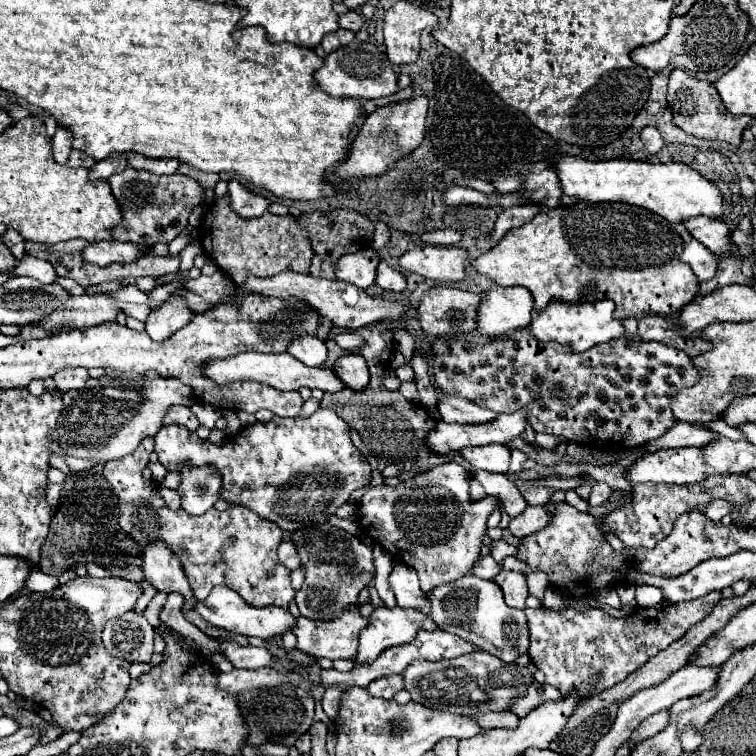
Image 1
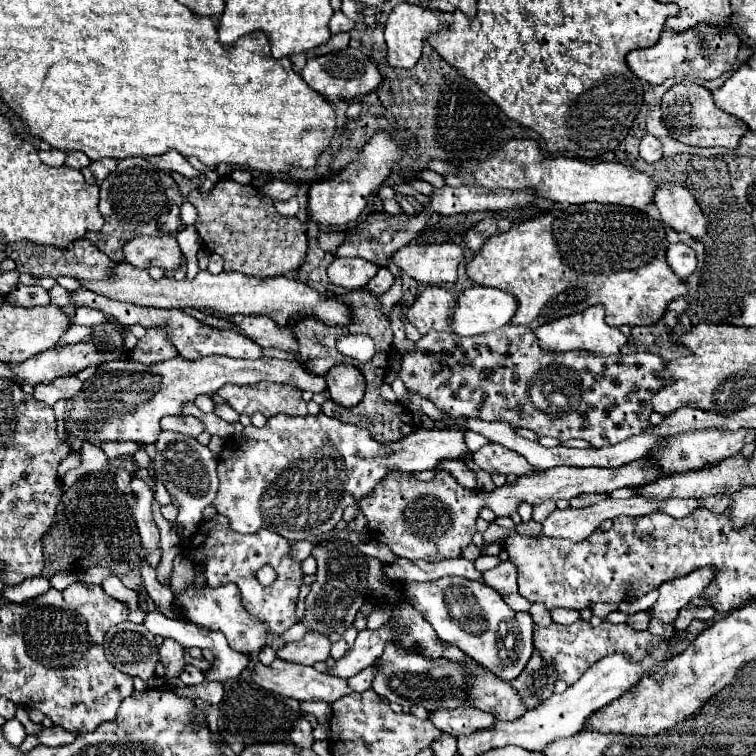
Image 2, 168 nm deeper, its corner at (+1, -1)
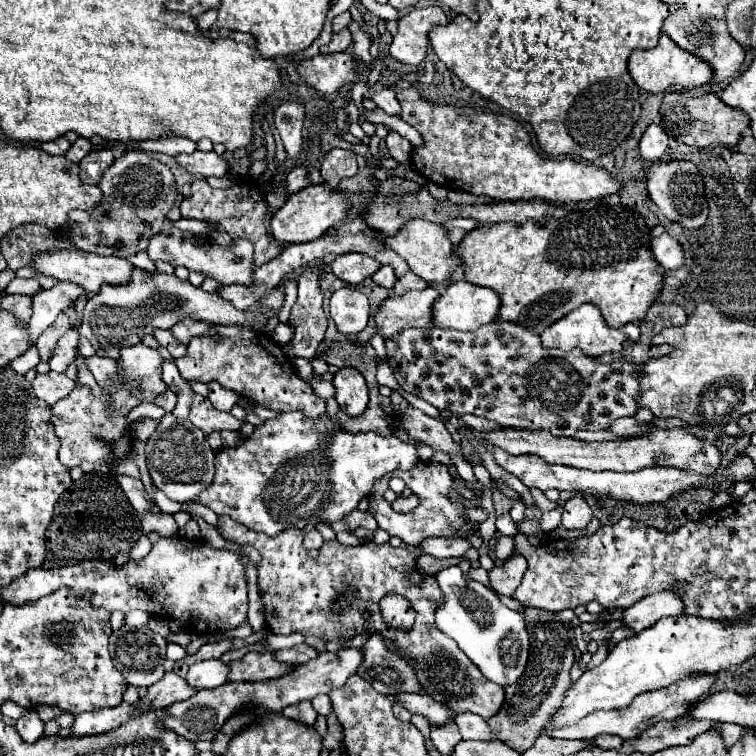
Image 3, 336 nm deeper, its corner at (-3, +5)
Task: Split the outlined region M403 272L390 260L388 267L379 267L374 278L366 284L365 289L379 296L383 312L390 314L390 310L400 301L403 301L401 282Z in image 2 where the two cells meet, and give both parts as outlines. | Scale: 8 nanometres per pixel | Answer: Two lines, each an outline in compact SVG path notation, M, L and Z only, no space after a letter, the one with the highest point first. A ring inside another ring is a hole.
M390 260L387 267L394 276L394 283L390 286L390 289L385 292L384 295L380 295L379 299L382 303L383 312L390 314L390 310L400 301L403 301L403 288L401 282L401 276L403 272L400 271L394 263Z
M379 267L376 276L371 278L368 284L366 284L365 289L380 297L380 295L384 295L390 289L393 283L394 276L390 272L390 269L387 267Z

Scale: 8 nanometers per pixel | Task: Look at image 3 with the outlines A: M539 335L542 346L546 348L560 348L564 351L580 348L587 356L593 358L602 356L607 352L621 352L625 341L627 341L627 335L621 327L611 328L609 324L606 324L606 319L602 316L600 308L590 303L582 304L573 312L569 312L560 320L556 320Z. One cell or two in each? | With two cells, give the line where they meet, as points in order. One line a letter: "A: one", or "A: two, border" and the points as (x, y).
A: one

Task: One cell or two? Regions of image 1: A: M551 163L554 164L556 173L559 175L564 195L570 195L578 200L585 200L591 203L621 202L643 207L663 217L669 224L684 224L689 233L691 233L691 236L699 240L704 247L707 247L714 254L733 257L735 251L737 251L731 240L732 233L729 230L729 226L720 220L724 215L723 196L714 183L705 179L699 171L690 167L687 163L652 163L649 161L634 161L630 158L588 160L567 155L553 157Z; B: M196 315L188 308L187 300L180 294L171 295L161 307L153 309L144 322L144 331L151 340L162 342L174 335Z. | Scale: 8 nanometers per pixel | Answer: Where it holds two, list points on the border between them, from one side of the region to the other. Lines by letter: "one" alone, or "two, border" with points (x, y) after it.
A: two, border (719, 220), (700, 215), (691, 217), (684, 224)
B: one

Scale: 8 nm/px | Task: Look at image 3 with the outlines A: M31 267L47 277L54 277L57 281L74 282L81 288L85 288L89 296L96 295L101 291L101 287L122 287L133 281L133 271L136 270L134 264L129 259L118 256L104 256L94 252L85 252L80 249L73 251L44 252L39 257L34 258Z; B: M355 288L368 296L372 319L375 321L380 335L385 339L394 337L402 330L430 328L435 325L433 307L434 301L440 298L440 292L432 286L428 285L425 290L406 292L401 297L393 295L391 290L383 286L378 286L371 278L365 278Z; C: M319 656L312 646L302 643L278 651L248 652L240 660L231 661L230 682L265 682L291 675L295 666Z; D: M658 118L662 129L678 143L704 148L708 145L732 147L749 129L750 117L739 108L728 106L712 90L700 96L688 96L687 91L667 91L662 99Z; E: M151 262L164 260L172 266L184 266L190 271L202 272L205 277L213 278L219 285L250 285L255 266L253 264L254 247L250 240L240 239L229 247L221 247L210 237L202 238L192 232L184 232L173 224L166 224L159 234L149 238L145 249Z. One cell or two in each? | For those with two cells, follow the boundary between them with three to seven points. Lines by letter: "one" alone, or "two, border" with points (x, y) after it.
A: one
B: two, border (392, 294), (381, 305), (372, 316)
C: two, border (272, 652), (280, 661), (294, 666)
D: one
E: one

